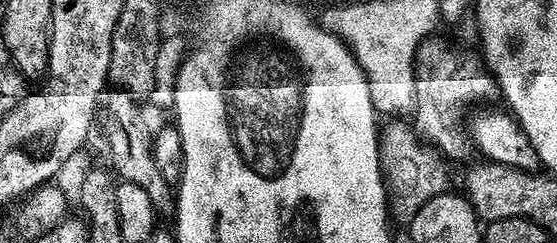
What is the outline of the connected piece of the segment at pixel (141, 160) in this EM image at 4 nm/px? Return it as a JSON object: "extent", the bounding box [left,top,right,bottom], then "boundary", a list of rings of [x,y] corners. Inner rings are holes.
{"extent":[97,89,175,205],"boundary":[[[106,89],[101,92],[97,102],[97,119],[99,127],[105,130],[105,143],[109,146],[109,155],[113,158],[112,170],[126,183],[139,185],[139,189],[147,189],[147,197],[151,197],[154,205],[172,204],[175,191],[170,180],[163,177],[155,165],[153,156],[153,136],[155,124],[145,116],[145,111],[136,103],[134,96],[124,89]]]}

